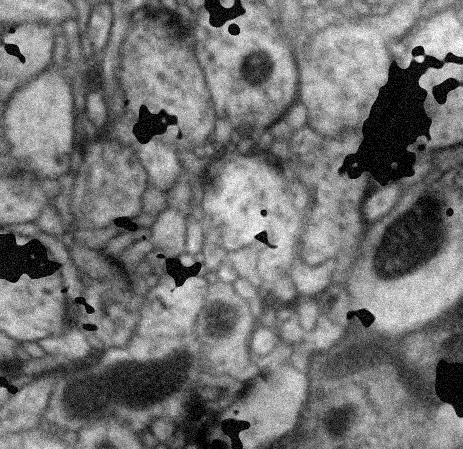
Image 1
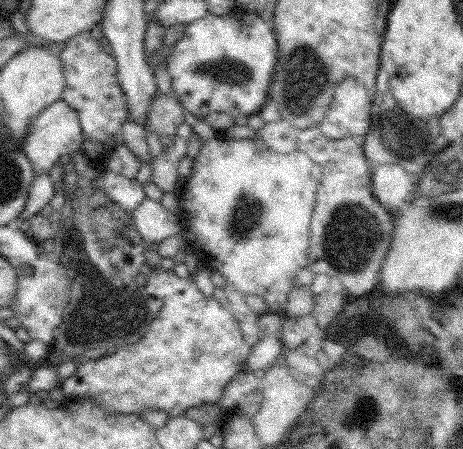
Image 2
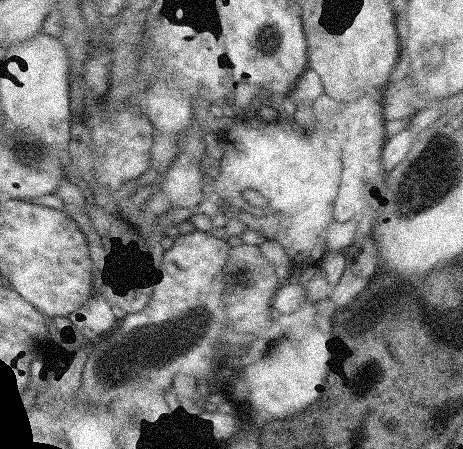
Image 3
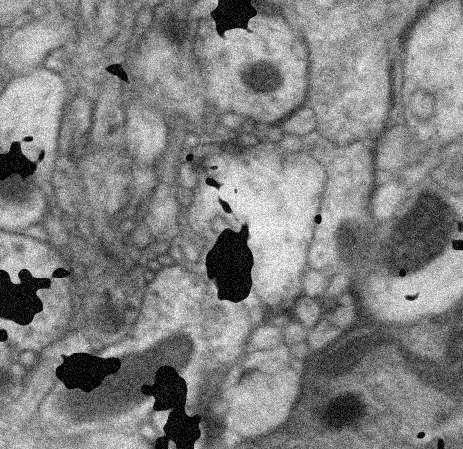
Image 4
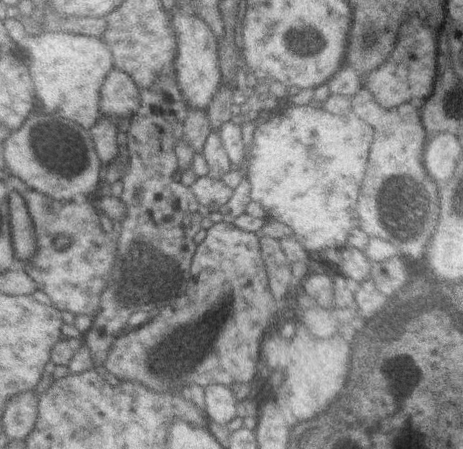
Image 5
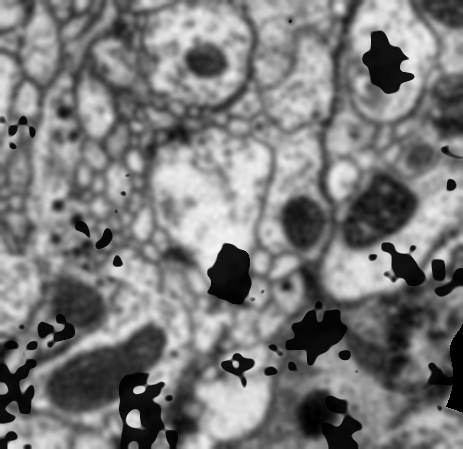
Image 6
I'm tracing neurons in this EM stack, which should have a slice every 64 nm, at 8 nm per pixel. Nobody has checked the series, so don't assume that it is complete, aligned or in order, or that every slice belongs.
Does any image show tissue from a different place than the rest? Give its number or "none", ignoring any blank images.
none

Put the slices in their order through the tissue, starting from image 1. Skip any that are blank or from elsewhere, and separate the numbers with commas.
1, 3, 4, 6, 5, 2

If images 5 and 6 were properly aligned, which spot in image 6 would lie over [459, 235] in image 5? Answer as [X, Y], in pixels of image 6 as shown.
[361, 250]

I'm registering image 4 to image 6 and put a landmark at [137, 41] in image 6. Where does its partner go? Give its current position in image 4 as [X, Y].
[188, 50]

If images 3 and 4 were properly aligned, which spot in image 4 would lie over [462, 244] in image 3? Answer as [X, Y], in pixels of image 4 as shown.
[442, 307]

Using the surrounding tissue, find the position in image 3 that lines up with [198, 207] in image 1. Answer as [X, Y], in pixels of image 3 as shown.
[216, 167]

